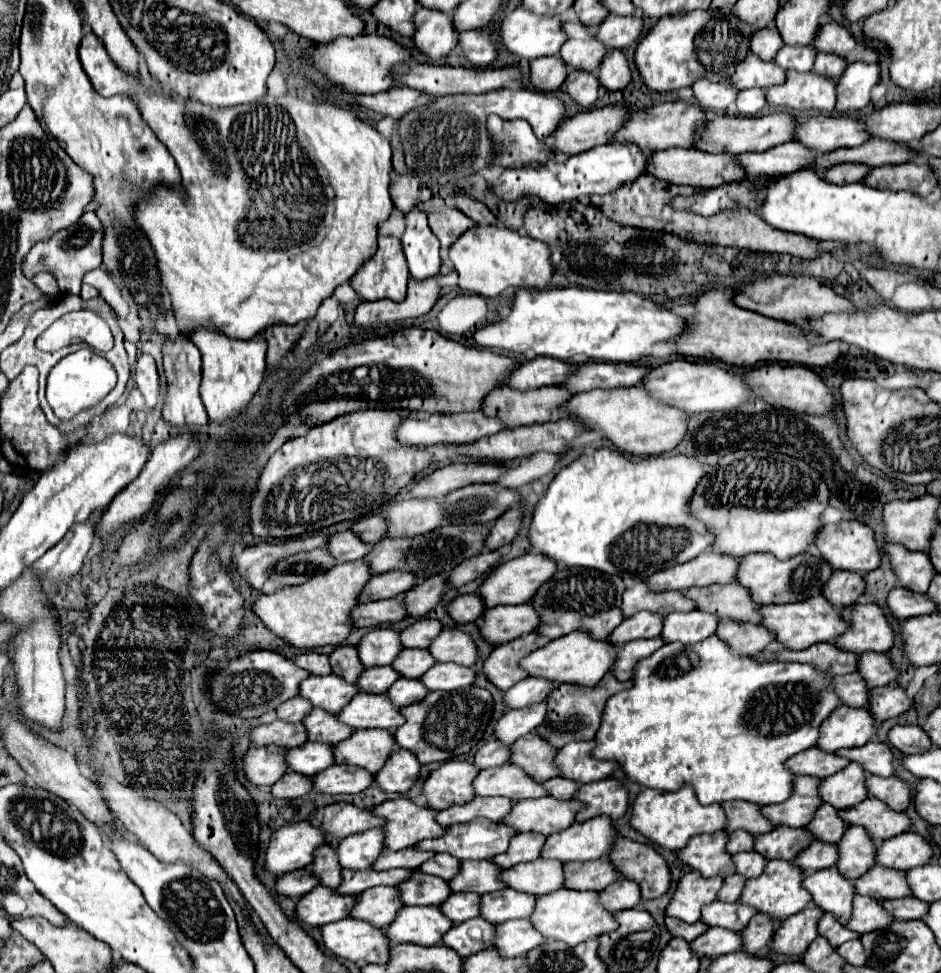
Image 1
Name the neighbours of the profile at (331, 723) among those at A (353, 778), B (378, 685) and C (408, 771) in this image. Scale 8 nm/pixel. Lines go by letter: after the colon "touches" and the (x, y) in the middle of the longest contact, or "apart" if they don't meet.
A: apart
B: apart
C: apart

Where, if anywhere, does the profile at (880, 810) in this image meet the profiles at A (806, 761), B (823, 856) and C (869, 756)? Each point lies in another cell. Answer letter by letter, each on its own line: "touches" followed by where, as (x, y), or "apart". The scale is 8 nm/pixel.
A: apart
B: apart
C: apart

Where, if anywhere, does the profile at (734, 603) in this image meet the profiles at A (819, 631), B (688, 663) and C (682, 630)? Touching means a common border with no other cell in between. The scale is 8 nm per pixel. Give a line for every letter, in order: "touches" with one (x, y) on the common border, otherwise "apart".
A: touches (759, 614)
B: apart
C: touches (708, 612)

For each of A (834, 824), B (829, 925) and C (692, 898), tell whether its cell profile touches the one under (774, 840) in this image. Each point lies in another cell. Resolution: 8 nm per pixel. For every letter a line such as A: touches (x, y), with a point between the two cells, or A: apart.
A: touches (810, 832)
B: apart
C: apart

